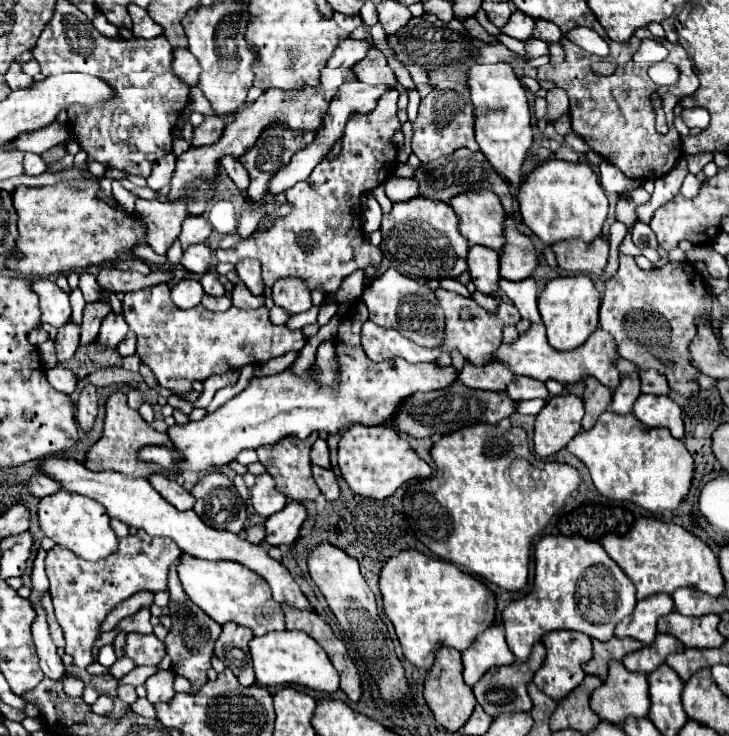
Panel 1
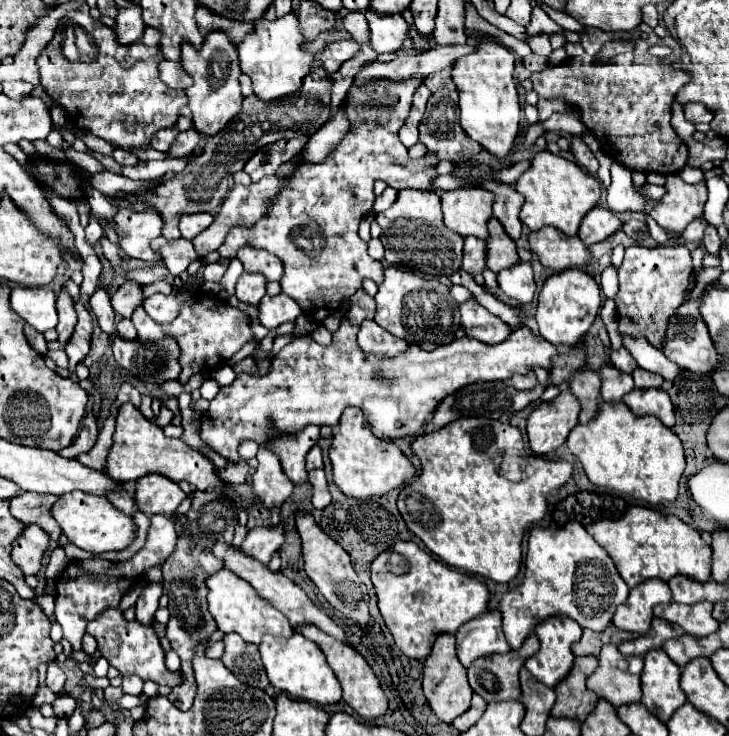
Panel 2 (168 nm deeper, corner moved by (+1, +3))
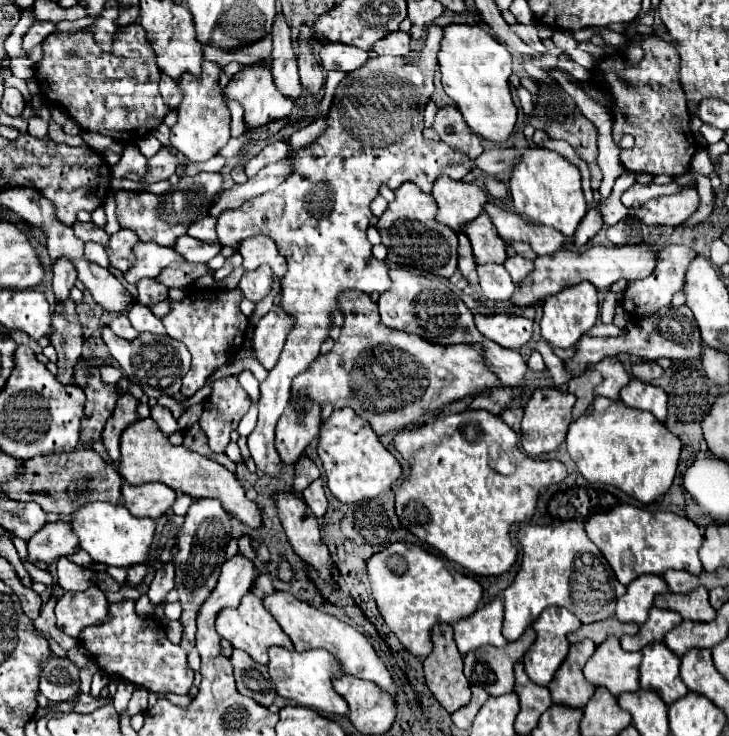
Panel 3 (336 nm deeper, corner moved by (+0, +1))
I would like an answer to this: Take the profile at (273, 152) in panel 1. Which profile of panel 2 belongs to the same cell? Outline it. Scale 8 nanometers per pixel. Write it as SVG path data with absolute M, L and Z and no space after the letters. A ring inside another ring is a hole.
M298 136L294 140L278 140L266 148L260 148L260 152L256 152L256 156L252 156L252 160L246 162L244 170L250 174L252 182L260 180L266 174L272 174L280 168L280 164L288 162L290 158L296 156L296 152L300 152L304 136Z

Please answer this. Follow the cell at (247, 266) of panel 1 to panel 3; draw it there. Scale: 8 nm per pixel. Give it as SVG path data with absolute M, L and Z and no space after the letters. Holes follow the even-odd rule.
M257 234L253 238L243 240L239 254L243 256L243 270L255 270L261 264L269 264L277 278L285 276L287 270L285 256L279 252L277 244L265 234Z

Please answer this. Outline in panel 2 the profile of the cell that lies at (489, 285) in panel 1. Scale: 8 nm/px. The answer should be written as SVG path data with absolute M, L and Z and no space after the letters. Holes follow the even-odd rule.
M464 238L464 260L462 260L462 268L466 272L470 272L474 276L474 280L484 286L484 278L482 272L486 268L486 240L478 240L478 238Z

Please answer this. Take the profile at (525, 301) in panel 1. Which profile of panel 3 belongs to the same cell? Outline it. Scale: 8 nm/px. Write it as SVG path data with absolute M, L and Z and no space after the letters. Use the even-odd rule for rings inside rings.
M515 254L515 256L507 258L503 266L507 268L507 272L511 274L511 278L513 278L513 282L515 282L515 284L517 284L521 278L525 278L527 274L531 274L531 272L533 272L533 260L527 260L527 258L519 256L519 254Z

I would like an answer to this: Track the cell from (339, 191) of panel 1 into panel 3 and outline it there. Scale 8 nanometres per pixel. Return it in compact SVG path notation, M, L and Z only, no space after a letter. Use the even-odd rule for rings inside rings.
M429 26L425 46L413 58L373 56L361 68L349 72L335 90L335 98L327 114L325 132L307 148L299 148L299 150L289 148L287 156L293 160L293 172L287 176L287 180L275 190L265 192L263 196L249 198L235 210L225 210L217 218L217 234L219 234L221 246L235 246L249 236L269 234L277 242L281 254L285 254L289 264L287 274L281 278L281 308L295 322L275 368L261 384L259 420L255 430L247 438L251 458L255 460L257 468L261 468L267 474L279 472L279 454L275 450L275 426L285 406L289 404L291 382L297 374L305 372L307 366L319 356L319 346L329 336L329 326L331 326L329 312L337 308L337 294L347 288L361 290L365 294L373 294L373 292L383 294L385 290L391 288L391 280L387 274L389 266L387 262L381 262L371 254L373 246L367 240L369 220L373 218L369 204L377 198L381 184L387 184L389 188L397 188L403 182L415 182L423 192L431 192L433 182L441 174L447 174L453 180L463 180L471 170L479 168L481 172L495 176L511 170L519 156L515 148L495 148L495 150L485 150L477 160L471 160L465 152L449 150L445 142L427 140L423 136L423 128L425 128L423 110L435 90L433 76L437 68L437 50L441 44L441 34L443 34L443 28Z

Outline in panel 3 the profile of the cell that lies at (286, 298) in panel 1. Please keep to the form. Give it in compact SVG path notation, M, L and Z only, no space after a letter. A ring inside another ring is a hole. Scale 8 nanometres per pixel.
M273 306L253 330L253 352L265 370L271 370L277 364L285 334L289 334L289 318L285 318L285 312L281 312L279 306Z

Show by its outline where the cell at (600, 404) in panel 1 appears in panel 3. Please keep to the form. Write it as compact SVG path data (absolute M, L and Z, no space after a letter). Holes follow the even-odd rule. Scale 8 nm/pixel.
M585 370L581 376L573 376L569 382L567 382L567 390L571 394L577 396L577 402L573 406L573 418L577 420L587 408L589 404L595 400L595 386L601 384L601 374L597 370Z

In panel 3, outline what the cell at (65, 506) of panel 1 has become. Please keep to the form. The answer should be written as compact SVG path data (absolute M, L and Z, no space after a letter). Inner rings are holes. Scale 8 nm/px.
M89 502L73 514L71 518L73 532L79 538L81 548L99 564L129 568L137 564L145 564L149 556L149 548L153 544L153 536L157 530L157 520L153 518L135 518L125 506L109 504L109 502Z

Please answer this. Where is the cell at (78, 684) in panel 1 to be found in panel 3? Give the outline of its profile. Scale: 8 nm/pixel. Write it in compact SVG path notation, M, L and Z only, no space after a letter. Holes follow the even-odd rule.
M99 588L87 592L65 592L55 606L55 626L67 636L77 638L79 632L107 616L107 598Z

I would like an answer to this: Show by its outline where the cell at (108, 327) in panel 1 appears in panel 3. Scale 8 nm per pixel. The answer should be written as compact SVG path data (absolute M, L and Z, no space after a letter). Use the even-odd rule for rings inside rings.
M145 278L137 284L137 300L139 304L145 304L145 306L151 306L151 304L157 304L157 302L163 302L169 298L169 288L161 282L155 282L151 278Z

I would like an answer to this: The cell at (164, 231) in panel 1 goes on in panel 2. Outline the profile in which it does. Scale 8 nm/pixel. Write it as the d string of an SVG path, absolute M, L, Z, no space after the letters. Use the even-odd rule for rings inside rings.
M118 208L116 214L120 248L128 258L140 258L152 264L160 262L160 252L152 248L152 240L162 236L162 214L156 208L146 208L142 212L122 210Z

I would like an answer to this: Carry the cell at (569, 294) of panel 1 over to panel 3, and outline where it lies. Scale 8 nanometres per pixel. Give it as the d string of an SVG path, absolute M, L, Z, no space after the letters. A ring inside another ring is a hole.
M581 282L577 286L571 286L569 290L561 290L553 296L549 296L543 302L543 318L541 318L541 334L543 338L557 348L569 348L573 346L583 332L591 330L595 326L595 320L599 316L599 298L597 288L589 282Z

